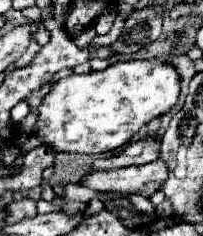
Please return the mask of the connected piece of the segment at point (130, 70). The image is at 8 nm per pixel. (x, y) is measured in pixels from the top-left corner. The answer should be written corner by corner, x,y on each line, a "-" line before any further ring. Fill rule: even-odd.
157,59
113,63
105,71
93,71
87,75
69,75
59,79
37,109
37,131
33,131
33,135
37,135
43,145
51,145
53,151
101,155
129,143
129,139
143,125
167,113
177,103
177,97
179,97
179,75
173,65
163,65

